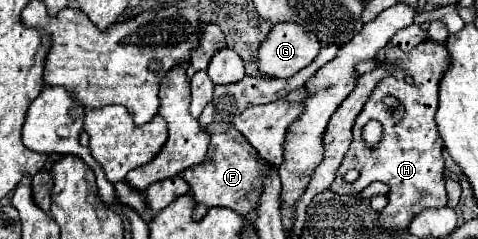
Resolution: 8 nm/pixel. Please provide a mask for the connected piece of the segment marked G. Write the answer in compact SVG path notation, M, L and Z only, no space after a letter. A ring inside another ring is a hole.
M277 24L259 46L259 72L269 78L289 78L313 62L319 50L321 42L303 26Z

